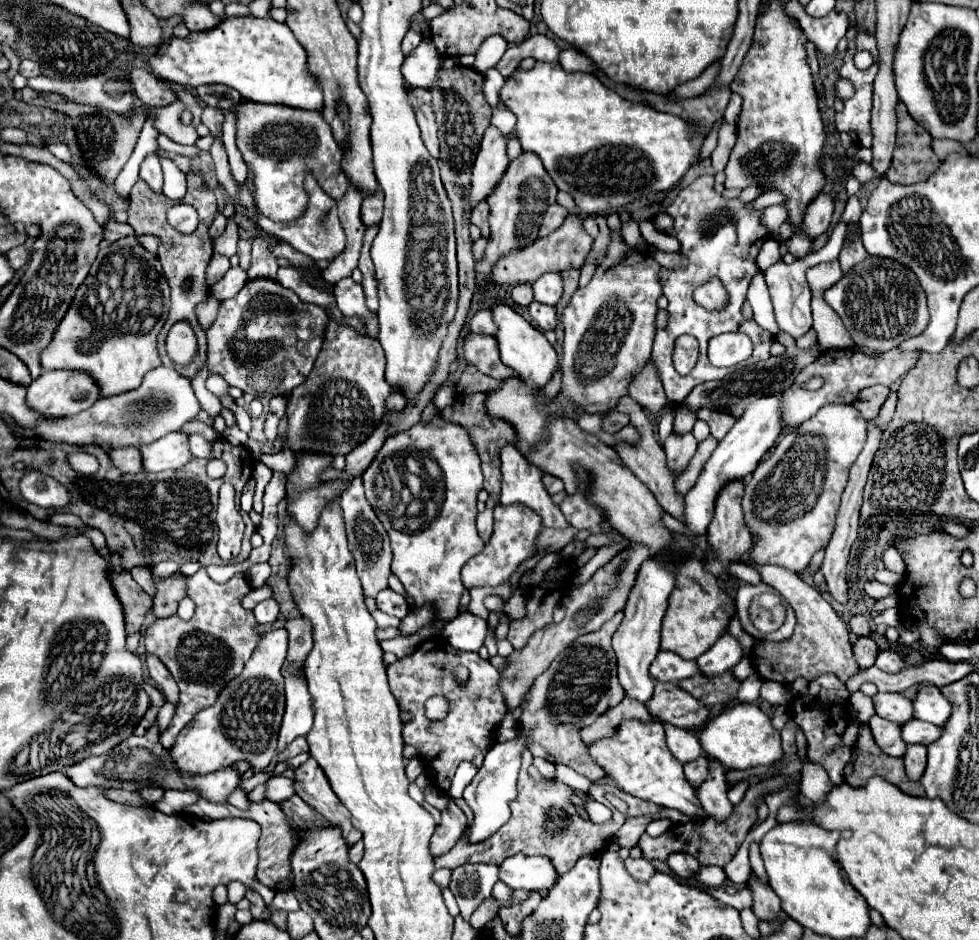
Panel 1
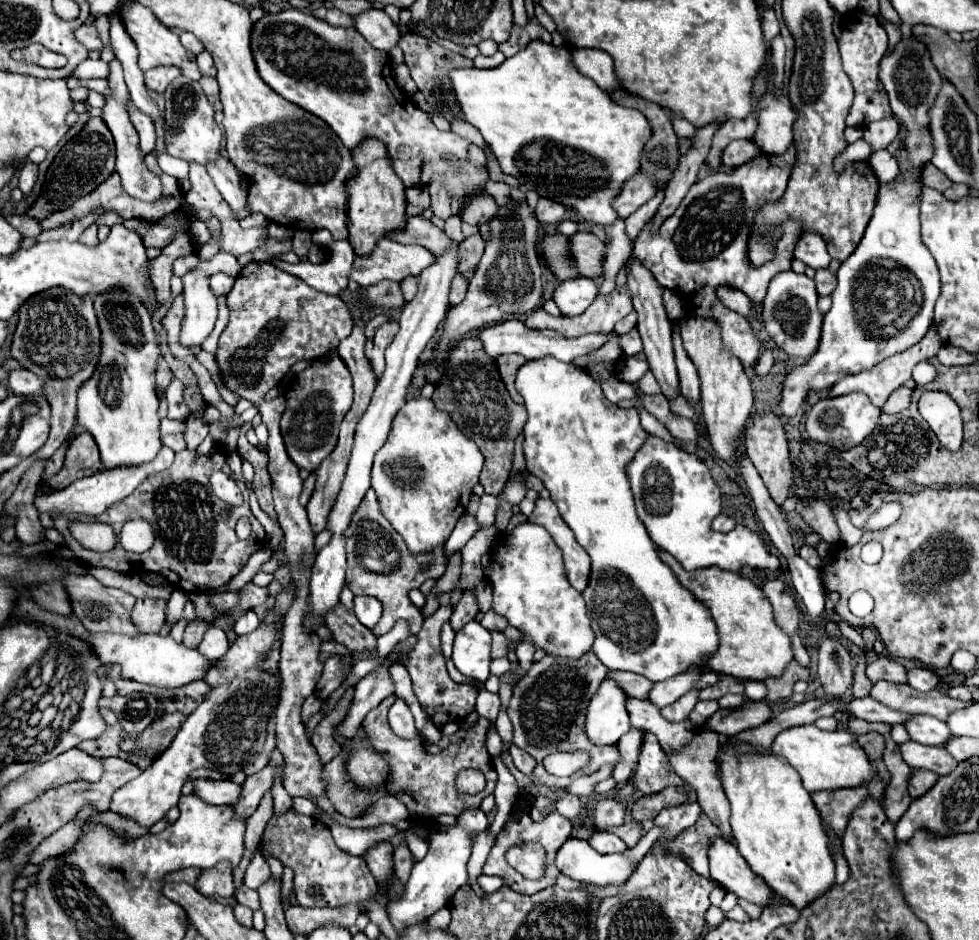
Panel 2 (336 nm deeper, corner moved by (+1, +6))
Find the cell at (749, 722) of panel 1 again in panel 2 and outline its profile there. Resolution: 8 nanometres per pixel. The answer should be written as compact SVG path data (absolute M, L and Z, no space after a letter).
M814 724L786 728L774 738L770 752L784 758L800 774L802 784L810 794L816 790L854 788L860 786L860 782L870 780L874 774L864 750L856 742L856 736L848 730L824 732L818 730Z

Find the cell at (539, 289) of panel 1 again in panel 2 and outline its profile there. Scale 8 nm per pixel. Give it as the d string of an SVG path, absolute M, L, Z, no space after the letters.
M580 276L580 278L560 282L554 288L552 300L556 302L556 306L564 316L578 316L592 304L596 294L598 294L598 288L594 280Z

